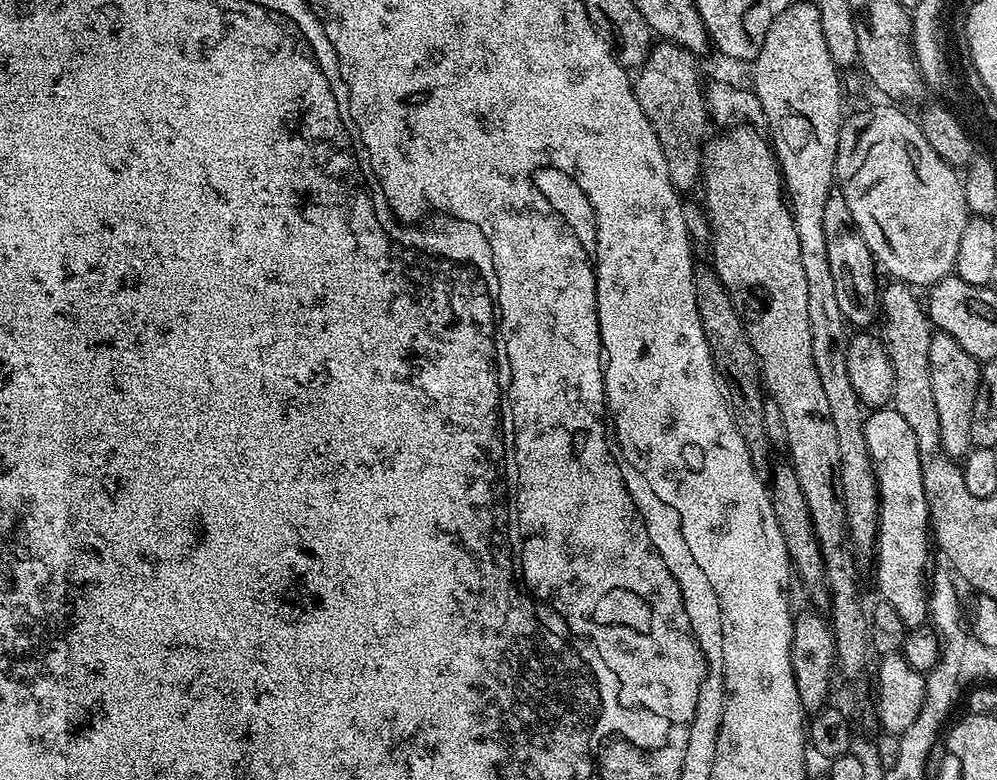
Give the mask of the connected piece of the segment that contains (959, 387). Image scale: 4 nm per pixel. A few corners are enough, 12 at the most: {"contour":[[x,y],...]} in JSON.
{"contour":[[950,334],[930,342],[930,386],[944,453],[973,447],[981,361]]}

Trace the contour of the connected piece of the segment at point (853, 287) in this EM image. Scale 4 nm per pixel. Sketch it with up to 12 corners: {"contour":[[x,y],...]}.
{"contour":[[826,198],[822,230],[845,318],[881,315],[878,265],[846,198]]}

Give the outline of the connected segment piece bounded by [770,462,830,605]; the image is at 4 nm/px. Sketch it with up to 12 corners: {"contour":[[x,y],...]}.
{"contour":[[777,463],[770,495],[795,575],[827,605],[824,559],[791,463]]}

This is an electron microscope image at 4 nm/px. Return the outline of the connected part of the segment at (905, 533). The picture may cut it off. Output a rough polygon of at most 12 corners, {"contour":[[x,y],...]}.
{"contour":[[891,406],[864,433],[880,491],[879,599],[929,623],[918,442]]}

